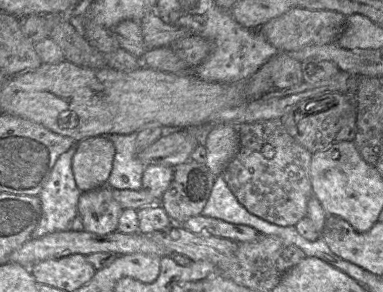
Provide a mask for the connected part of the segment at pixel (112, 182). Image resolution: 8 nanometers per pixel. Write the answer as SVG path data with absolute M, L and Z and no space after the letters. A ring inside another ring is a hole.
M137 131L128 135L106 135L113 143L115 154L107 186L112 190L142 189L142 176L146 166L138 157Z

